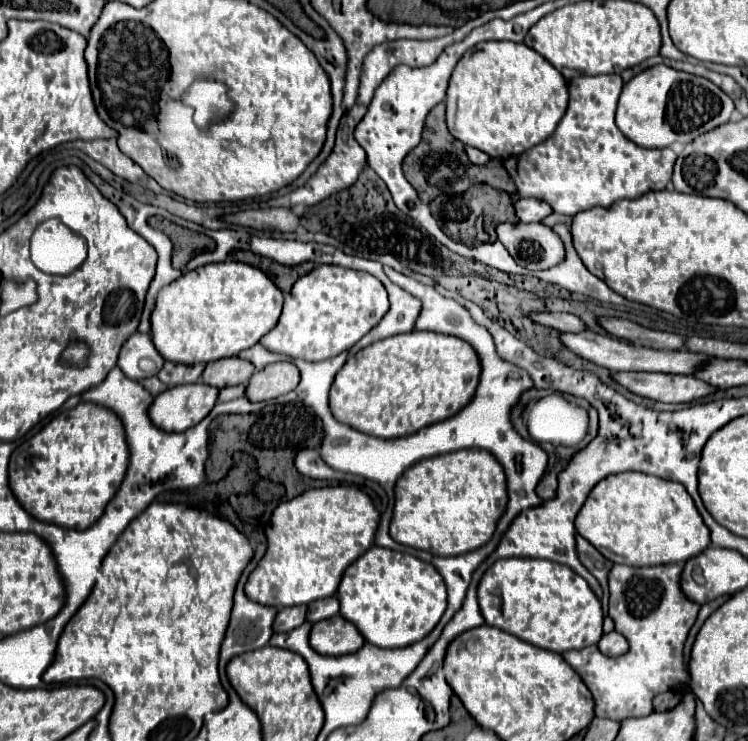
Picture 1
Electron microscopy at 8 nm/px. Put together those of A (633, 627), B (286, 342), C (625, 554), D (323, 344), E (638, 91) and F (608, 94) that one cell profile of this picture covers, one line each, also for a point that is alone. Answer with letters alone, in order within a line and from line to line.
A
B D
C
E
F

